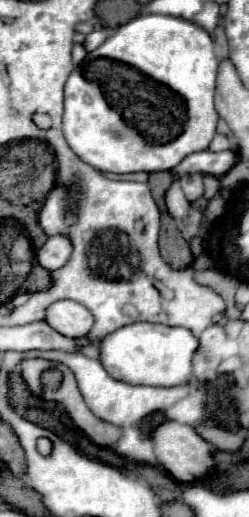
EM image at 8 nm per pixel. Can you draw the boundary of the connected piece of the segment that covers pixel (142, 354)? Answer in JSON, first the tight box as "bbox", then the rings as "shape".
{"bbox":[99,323,197,387],"shape":[[[131,323],[99,341],[99,361],[105,371],[131,385],[155,385],[171,387],[187,383],[191,377],[191,357],[197,349],[197,337],[183,327],[155,325],[155,323]]]}

